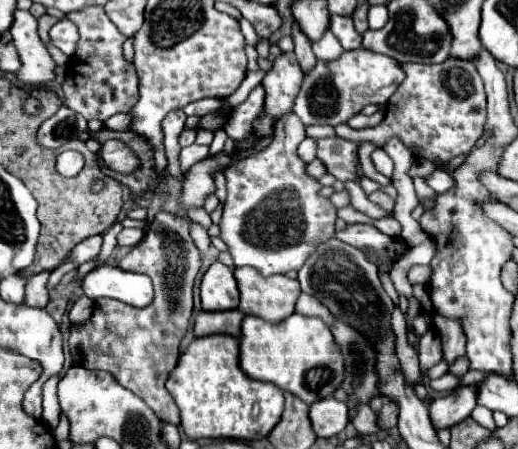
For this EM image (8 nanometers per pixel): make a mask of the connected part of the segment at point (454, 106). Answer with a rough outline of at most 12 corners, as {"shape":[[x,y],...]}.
{"shape":[[472,61],[400,63],[378,127],[334,131],[424,159],[466,153],[486,127]]}

